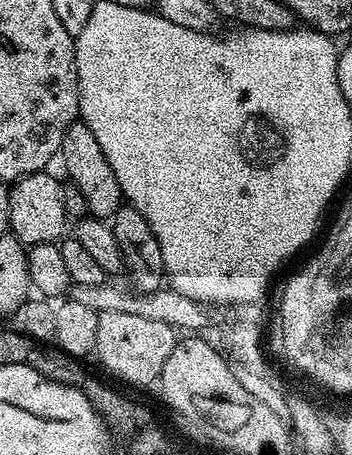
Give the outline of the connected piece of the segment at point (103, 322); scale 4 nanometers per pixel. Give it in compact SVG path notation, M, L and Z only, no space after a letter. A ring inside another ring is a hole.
M101 311L95 358L100 358L101 365L124 383L133 383L136 387L148 387L152 383L153 386L160 378L162 365L166 365L166 357L176 348L178 334L175 329L173 324L152 321L137 314Z

